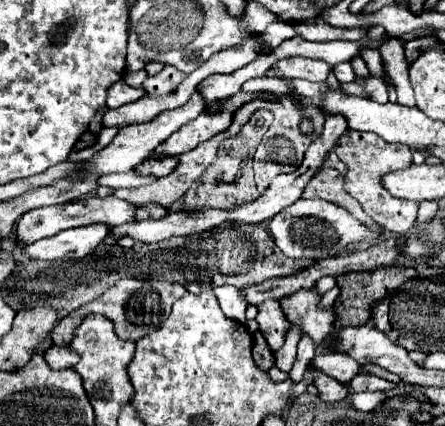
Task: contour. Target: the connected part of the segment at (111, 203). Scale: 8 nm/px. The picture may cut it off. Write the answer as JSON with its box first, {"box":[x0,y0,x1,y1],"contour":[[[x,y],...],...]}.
{"box":[16,195,138,249],"contour":[[[108,195],[104,199],[100,197],[86,197],[86,199],[78,199],[78,201],[70,201],[64,205],[50,205],[44,209],[32,209],[28,213],[24,213],[20,217],[20,221],[16,223],[16,239],[18,239],[18,249],[36,243],[42,237],[50,237],[56,235],[64,229],[70,227],[82,227],[82,225],[90,225],[90,223],[106,223],[110,227],[120,225],[120,223],[132,223],[136,217],[138,207],[130,205],[124,199],[118,199],[116,195]]]}

